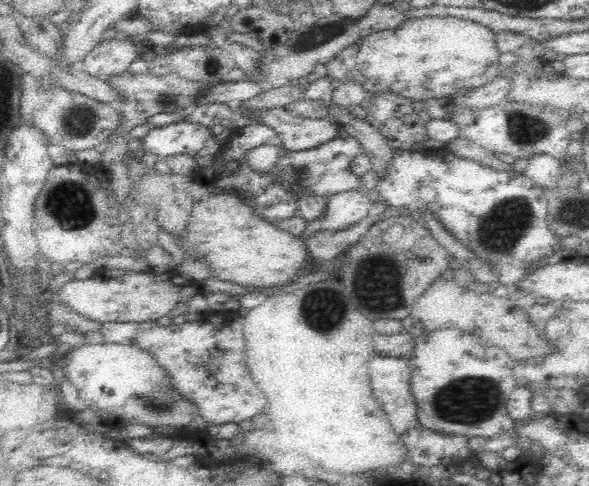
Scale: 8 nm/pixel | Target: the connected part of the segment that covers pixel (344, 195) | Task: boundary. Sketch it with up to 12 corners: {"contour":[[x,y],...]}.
{"contour":[[344,191],[327,198],[319,219],[307,223],[301,238],[319,230],[358,224],[373,194]]}

